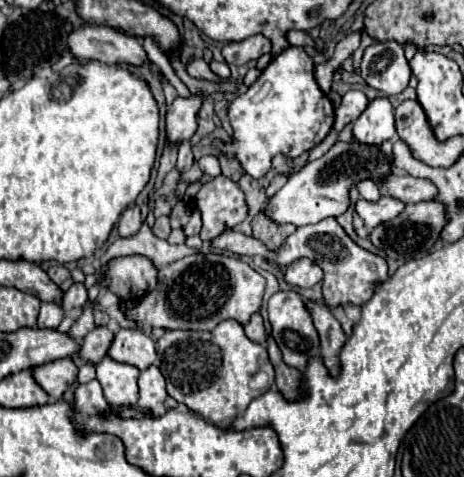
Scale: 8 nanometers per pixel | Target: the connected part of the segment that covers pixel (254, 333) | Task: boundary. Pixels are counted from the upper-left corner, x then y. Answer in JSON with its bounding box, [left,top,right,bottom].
[245,312,267,344]

